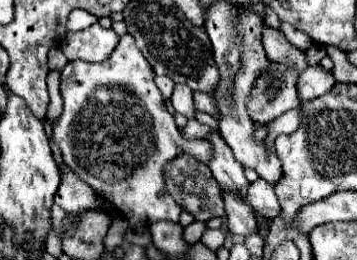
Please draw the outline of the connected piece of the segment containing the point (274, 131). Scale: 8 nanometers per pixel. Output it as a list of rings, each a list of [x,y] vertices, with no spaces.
[[[300,107],[290,109],[286,115],[282,115],[280,119],[276,119],[274,123],[268,123],[268,125],[266,125],[266,127],[270,129],[270,133],[268,133],[268,137],[266,137],[266,143],[268,143],[270,149],[274,149],[274,139],[276,139],[280,133],[292,133],[292,131],[296,131],[296,129],[300,127],[300,121],[302,121],[300,113],[302,113]]]

